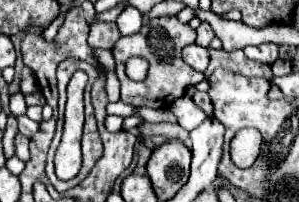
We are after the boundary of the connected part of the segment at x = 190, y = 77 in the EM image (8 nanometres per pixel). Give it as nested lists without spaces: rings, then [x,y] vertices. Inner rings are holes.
[[[160,17],[152,19],[152,23],[144,25],[136,35],[122,37],[114,49],[114,61],[116,61],[116,77],[122,83],[122,101],[136,105],[136,107],[152,107],[152,109],[168,109],[174,99],[182,97],[188,85],[196,85],[204,79],[204,73],[194,71],[188,67],[182,59],[182,49],[190,43],[196,41],[196,31],[190,29],[188,25],[180,23],[176,17]],[[130,57],[142,57],[150,63],[148,75],[144,81],[132,81],[126,75],[126,61]]]

